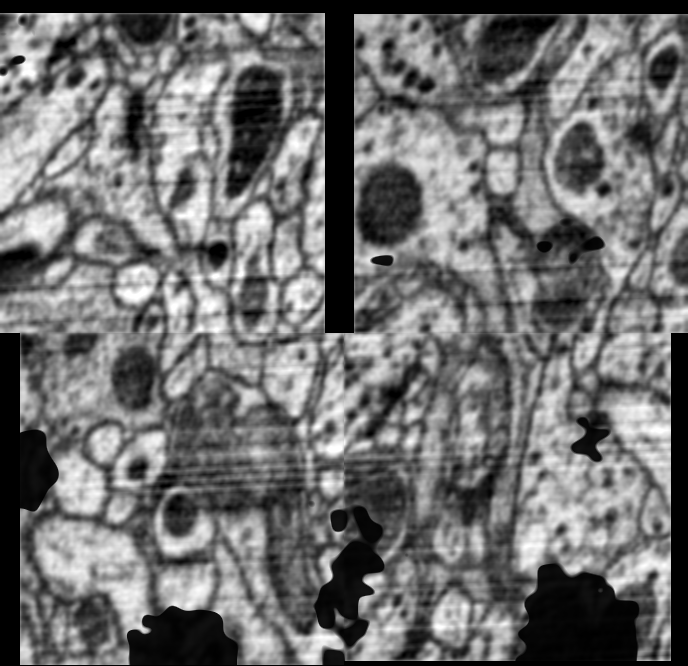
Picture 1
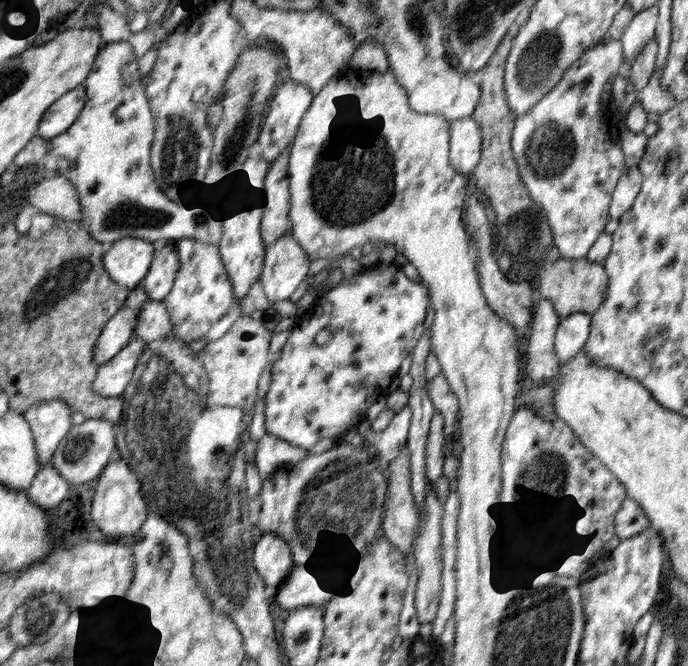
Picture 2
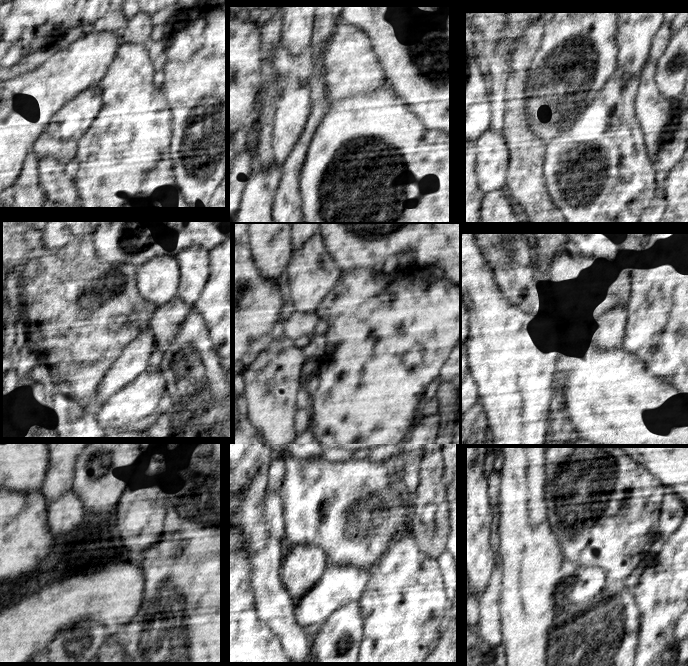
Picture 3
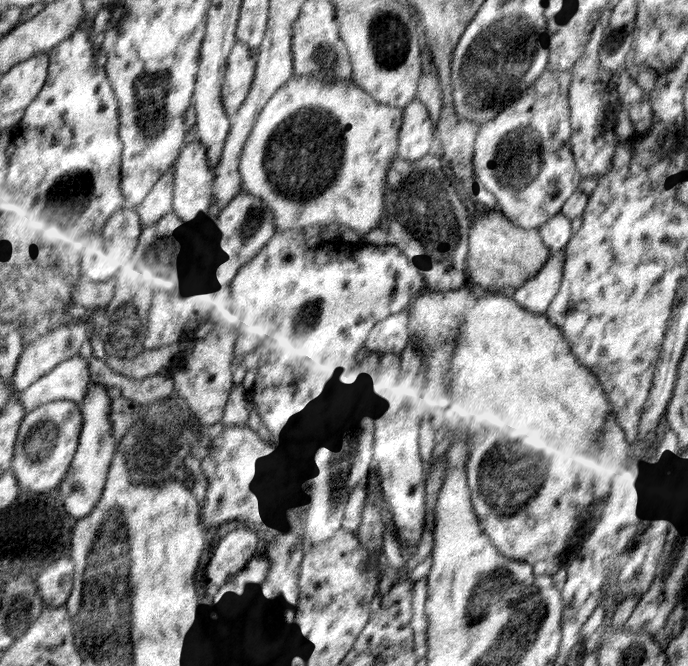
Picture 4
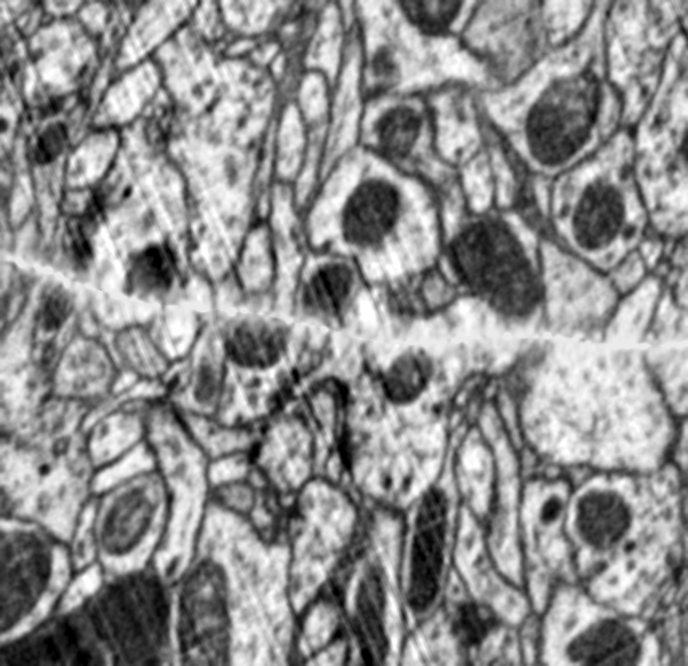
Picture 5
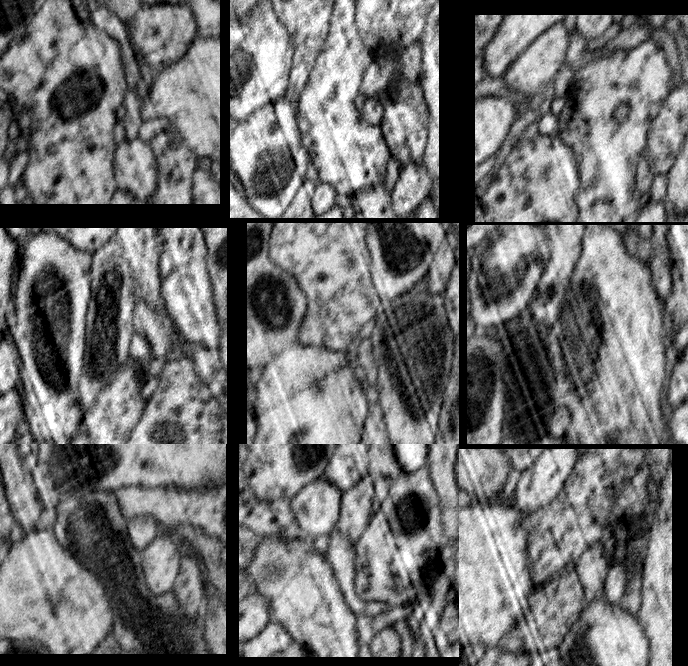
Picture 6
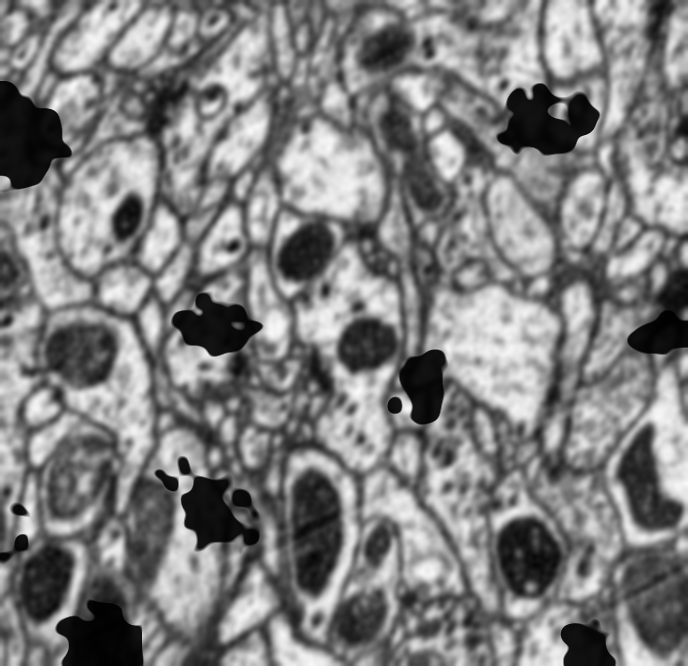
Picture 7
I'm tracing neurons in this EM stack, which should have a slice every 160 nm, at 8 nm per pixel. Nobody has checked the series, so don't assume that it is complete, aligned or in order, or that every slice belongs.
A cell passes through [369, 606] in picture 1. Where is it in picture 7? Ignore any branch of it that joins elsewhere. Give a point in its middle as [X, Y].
[248, 660]

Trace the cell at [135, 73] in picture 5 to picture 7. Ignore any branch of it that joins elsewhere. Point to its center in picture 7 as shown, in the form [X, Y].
[142, 41]

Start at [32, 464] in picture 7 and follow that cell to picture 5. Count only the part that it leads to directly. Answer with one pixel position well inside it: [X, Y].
[140, 460]

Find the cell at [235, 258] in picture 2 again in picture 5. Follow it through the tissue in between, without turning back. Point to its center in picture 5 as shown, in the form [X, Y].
[255, 268]

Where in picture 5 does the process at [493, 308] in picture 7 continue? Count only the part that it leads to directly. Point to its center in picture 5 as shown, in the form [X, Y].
[590, 402]

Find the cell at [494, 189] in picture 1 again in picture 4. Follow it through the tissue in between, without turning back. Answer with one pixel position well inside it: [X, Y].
[417, 139]

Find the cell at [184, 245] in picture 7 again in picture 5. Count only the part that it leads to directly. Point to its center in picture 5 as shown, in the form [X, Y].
[208, 359]

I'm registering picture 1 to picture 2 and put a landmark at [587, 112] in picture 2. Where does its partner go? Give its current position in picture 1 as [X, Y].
[623, 126]

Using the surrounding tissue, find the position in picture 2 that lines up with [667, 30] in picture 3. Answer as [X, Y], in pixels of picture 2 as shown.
[645, 16]

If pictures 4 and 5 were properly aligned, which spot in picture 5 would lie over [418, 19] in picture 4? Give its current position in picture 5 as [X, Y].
[478, 80]

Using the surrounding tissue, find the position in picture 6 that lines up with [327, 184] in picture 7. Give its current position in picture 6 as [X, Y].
[37, 601]

